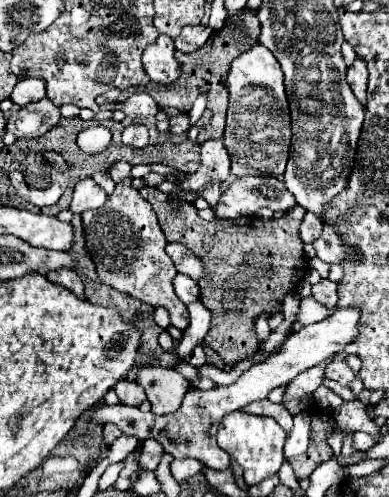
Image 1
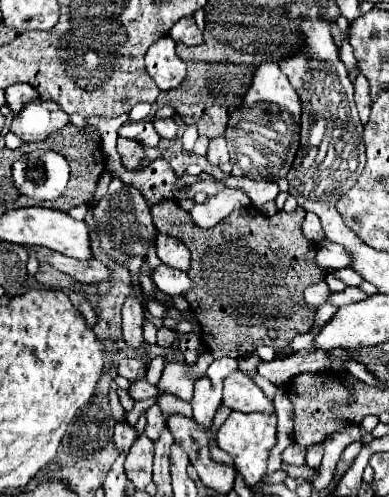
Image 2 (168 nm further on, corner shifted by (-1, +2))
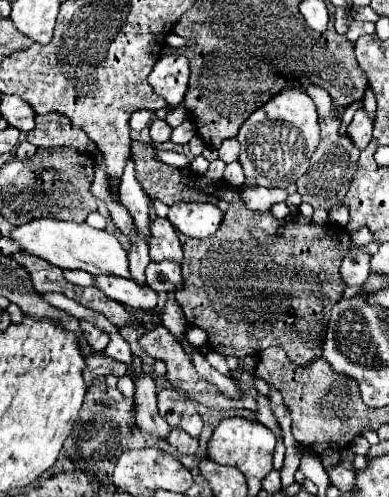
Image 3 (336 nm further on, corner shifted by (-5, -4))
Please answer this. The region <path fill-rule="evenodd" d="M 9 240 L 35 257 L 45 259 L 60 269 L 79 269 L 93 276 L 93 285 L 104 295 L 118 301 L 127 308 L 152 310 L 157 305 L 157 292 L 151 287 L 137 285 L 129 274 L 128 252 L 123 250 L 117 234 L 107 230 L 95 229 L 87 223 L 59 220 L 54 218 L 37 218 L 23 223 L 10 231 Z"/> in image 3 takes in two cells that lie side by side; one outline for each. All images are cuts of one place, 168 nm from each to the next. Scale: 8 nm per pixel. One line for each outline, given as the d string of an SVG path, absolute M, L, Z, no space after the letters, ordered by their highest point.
M37 218L18 225L10 232L8 238L18 246L18 250L45 259L62 270L79 269L91 275L130 278L128 252L123 250L117 234L109 233L107 230L95 229L84 222Z
M92 275L93 285L104 295L127 308L152 310L157 305L157 292L151 287L141 287L131 278L117 275Z

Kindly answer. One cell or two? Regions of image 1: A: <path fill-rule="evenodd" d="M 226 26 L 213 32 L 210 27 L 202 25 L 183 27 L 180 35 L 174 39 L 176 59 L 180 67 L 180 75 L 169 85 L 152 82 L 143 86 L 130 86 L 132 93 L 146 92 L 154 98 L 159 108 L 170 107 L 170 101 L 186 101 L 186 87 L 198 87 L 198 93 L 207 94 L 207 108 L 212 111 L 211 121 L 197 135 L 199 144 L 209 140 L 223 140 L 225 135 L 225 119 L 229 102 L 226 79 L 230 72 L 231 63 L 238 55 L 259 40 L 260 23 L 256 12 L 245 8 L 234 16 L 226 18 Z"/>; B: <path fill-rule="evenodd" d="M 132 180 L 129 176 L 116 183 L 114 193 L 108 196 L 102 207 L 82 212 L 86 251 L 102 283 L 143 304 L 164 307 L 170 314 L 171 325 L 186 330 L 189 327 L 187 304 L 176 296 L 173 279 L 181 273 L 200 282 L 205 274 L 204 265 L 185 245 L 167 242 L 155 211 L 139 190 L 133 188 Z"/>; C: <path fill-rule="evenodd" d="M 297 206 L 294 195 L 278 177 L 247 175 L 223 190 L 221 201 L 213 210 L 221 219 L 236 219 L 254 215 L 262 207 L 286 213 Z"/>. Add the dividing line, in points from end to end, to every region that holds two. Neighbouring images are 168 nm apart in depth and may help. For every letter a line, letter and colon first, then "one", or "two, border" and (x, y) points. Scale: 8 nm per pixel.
A: two, border (213, 32), (196, 50), (177, 51)
B: two, border (167, 242), (164, 248), (165, 252), (178, 272)
C: one

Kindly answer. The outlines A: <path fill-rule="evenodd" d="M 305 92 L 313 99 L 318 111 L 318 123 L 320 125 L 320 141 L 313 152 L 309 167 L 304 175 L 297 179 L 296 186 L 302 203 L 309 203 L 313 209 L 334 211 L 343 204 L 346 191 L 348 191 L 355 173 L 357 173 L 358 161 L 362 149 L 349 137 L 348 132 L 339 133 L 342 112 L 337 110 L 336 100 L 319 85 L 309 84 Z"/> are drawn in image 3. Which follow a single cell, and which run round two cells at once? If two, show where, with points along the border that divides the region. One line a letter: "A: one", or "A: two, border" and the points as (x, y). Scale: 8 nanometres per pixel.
A: one

